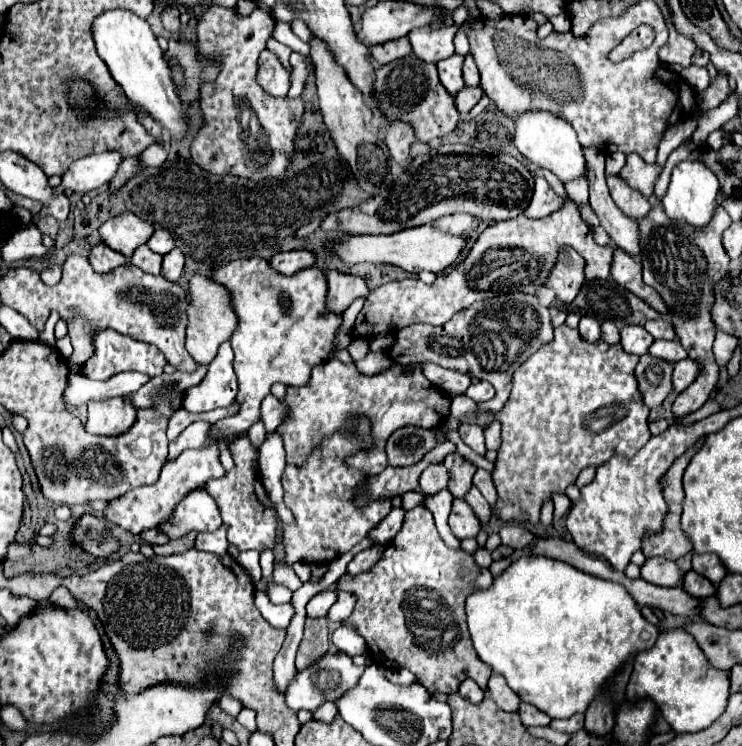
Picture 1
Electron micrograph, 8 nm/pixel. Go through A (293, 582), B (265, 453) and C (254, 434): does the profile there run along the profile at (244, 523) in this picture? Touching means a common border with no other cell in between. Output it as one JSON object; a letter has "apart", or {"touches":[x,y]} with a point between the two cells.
{"A":{"touches":[275,535]},"B":{"touches":[266,490]},"C":{"touches":[251,443]}}

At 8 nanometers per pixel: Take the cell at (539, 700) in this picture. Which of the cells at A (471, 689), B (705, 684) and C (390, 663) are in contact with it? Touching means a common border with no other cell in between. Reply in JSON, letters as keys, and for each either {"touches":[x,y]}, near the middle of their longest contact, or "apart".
{"A":"apart","B":{"touches":[651,647]},"C":{"touches":[468,626]}}

